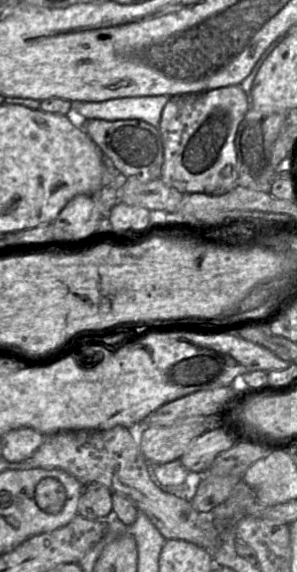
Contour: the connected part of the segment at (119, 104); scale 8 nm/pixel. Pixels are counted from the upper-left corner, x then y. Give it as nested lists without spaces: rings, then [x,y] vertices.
[[[140,96],[110,99],[102,102],[72,102],[72,114],[81,121],[99,119],[143,120],[158,128],[164,106],[173,96]]]

